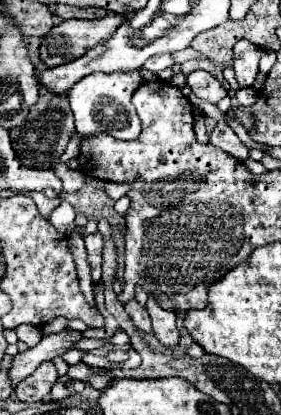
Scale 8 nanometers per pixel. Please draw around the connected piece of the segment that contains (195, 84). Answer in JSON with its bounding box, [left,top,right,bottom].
[187,70,227,102]

